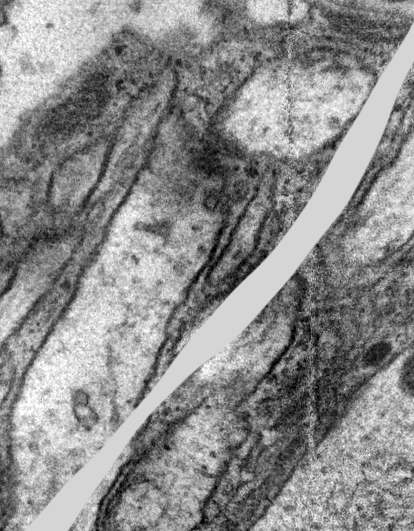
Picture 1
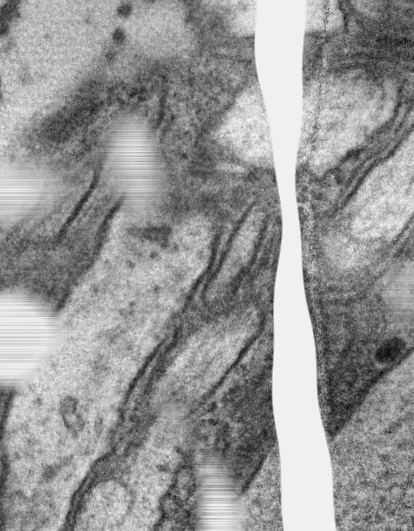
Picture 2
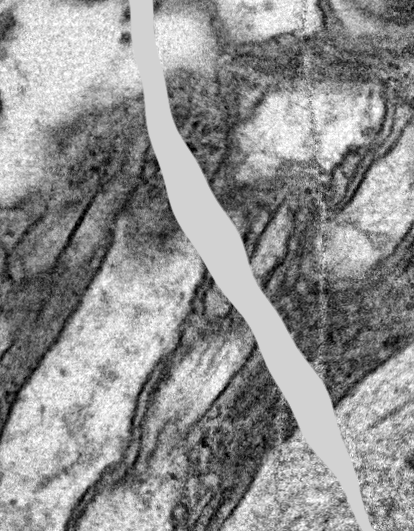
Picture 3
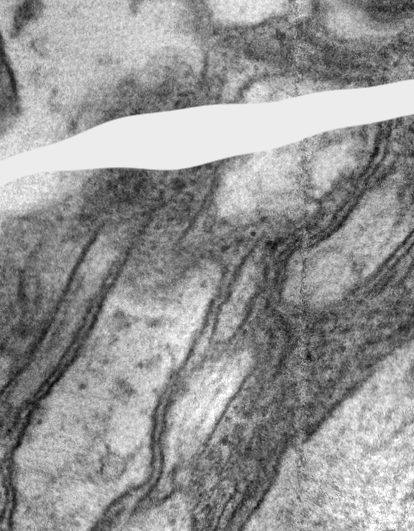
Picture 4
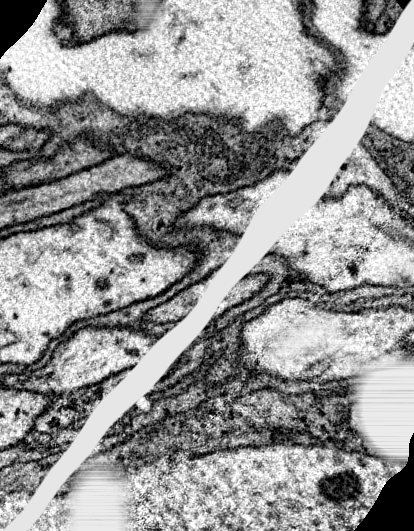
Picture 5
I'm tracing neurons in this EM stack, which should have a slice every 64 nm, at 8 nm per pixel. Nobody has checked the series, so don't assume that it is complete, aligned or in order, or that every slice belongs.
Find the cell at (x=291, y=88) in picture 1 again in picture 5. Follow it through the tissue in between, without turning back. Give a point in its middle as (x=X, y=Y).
(x=340, y=244)

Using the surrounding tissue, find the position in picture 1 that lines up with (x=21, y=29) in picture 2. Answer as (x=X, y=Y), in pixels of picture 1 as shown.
(x=23, y=18)

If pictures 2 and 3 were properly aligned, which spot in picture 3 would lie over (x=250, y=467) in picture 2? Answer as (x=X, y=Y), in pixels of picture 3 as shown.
(x=247, y=477)

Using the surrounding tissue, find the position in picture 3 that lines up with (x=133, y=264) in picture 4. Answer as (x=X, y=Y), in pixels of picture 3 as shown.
(x=119, y=247)

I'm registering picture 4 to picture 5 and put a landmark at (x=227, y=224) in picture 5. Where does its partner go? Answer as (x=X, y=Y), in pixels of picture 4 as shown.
(x=214, y=245)

